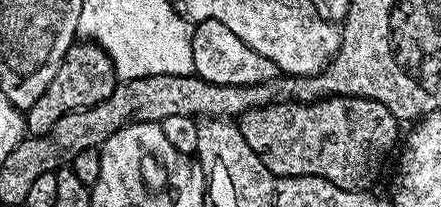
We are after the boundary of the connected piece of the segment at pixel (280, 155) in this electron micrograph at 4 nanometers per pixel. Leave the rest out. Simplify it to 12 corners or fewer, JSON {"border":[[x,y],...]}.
{"border":[[370,98],[240,115],[272,174],[368,191],[399,119]]}

